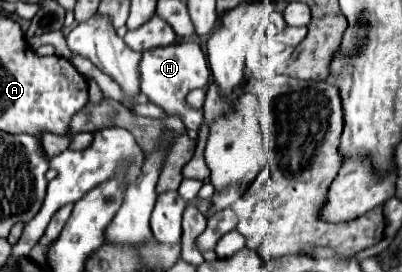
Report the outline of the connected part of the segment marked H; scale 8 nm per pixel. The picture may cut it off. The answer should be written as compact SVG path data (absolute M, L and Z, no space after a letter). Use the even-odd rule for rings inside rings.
M178 42L164 48L152 48L142 54L140 60L140 88L150 102L162 106L166 114L180 114L186 128L196 130L202 124L202 112L192 110L186 104L186 94L194 88L204 88L210 82L210 66L206 54L198 42Z

